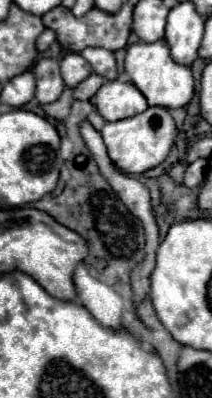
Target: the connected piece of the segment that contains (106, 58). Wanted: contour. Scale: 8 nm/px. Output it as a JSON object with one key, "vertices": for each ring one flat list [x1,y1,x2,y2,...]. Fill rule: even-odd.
{"vertices":[[86,47,80,51,80,55,92,65,94,73,106,77,106,79,116,79,116,61,114,61,114,53,108,49,100,49,100,47]]}

